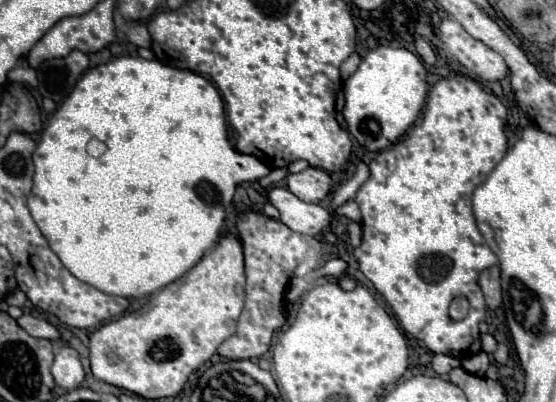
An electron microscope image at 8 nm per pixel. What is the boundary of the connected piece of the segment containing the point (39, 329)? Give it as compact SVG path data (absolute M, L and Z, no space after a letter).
M24 314L24 316L20 316L16 322L18 322L18 326L24 328L30 336L48 338L48 340L58 340L58 338L60 338L58 330L56 330L52 324L48 324L44 318L34 318L34 316L30 316L30 314Z

